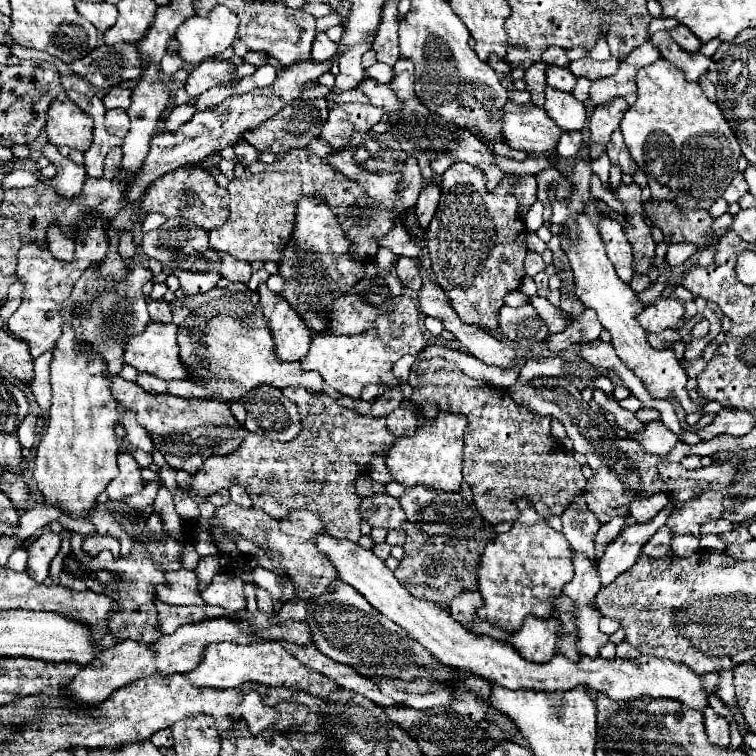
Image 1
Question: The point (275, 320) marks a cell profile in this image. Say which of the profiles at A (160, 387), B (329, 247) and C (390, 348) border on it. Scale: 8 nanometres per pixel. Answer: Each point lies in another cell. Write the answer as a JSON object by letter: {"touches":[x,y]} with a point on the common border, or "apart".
{"A":"apart","B":{"touches":[297,312]},"C":{"touches":[309,347]}}

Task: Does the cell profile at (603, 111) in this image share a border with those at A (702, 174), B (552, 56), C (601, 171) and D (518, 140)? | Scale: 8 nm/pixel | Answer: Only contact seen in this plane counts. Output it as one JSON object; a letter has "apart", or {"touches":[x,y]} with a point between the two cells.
{"A":{"touches":[622,117]},"B":"apart","C":{"touches":[598,157]},"D":"apart"}

